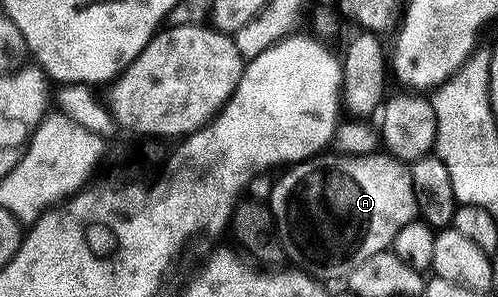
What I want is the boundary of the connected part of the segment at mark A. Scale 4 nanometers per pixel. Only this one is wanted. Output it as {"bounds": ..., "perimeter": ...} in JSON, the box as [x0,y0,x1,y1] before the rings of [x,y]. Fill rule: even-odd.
{"bounds":[269,153,417,281],"perimeter":[[[390,153],[327,154],[288,166],[269,198],[273,231],[284,256],[295,251],[298,266],[319,281],[342,280],[373,253],[388,250],[393,237],[417,215],[408,164]]]}

